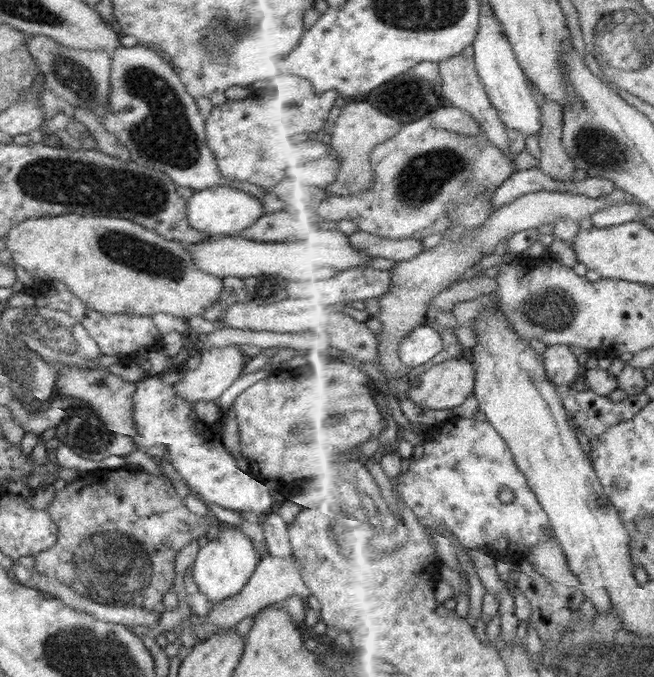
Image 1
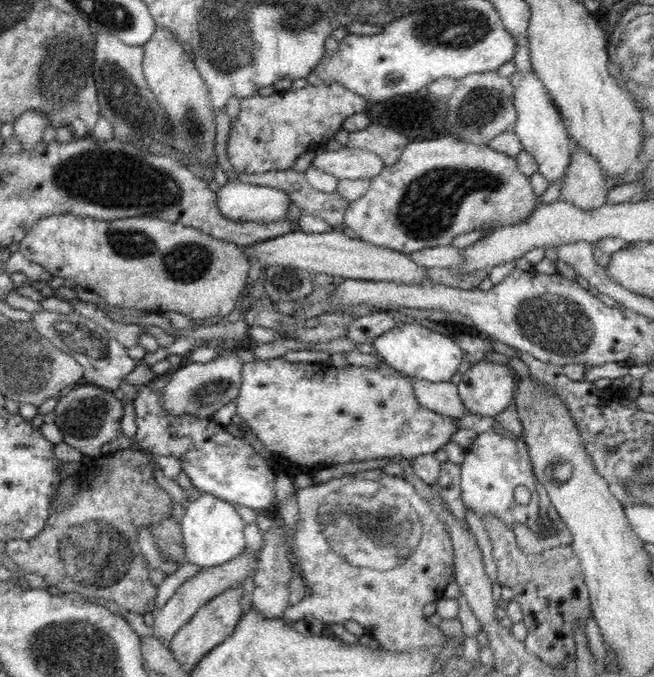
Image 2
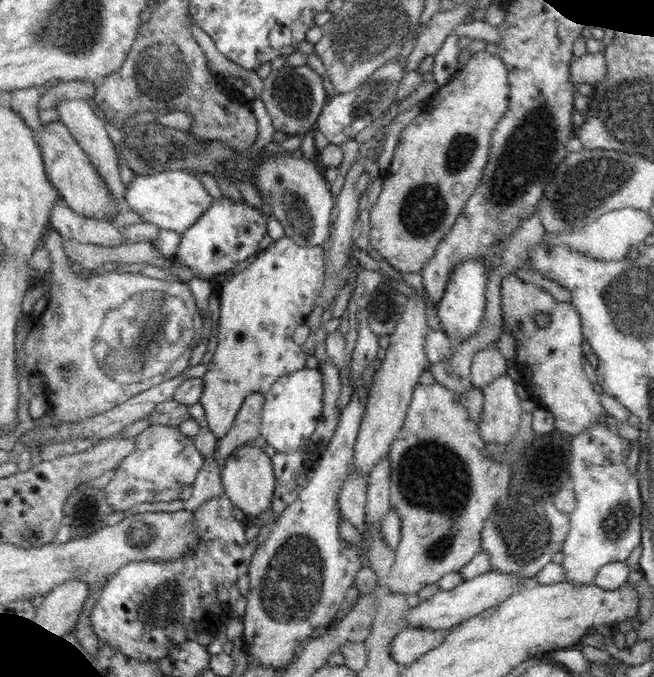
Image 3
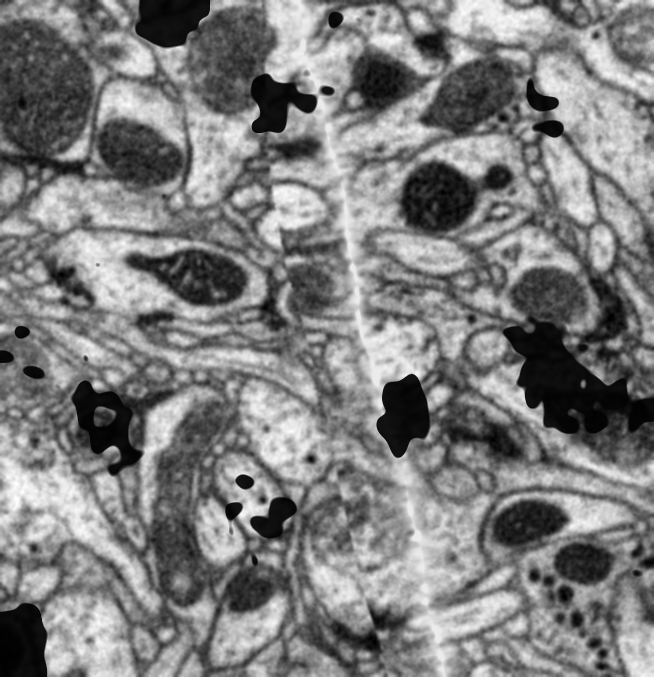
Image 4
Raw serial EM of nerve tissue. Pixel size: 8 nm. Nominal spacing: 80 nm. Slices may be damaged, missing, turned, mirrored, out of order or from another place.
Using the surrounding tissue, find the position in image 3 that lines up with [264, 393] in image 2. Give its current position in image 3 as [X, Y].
[294, 269]

